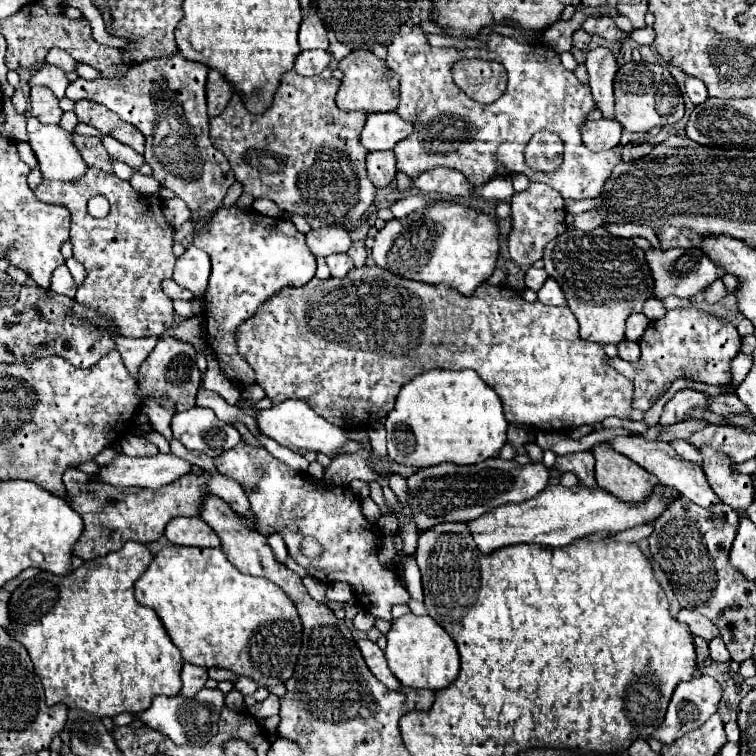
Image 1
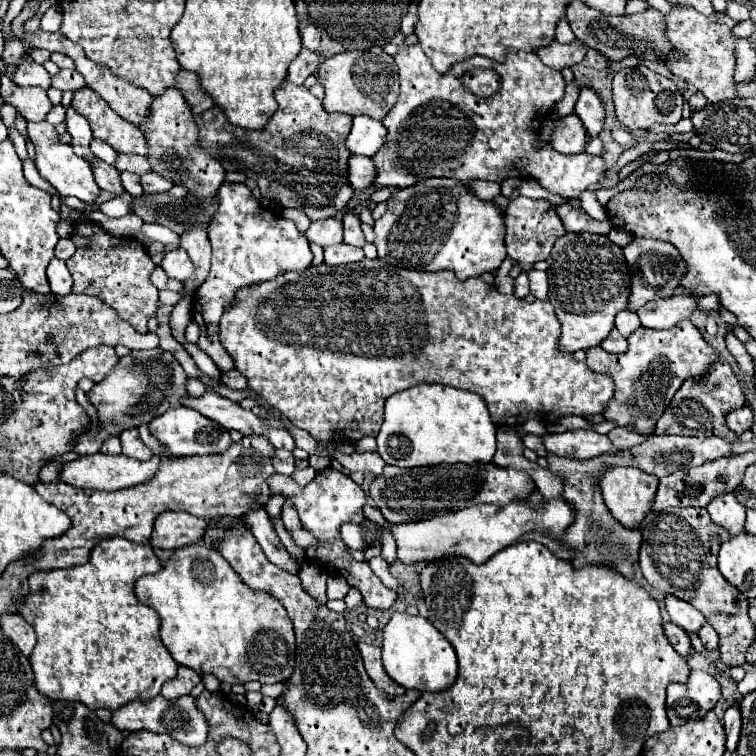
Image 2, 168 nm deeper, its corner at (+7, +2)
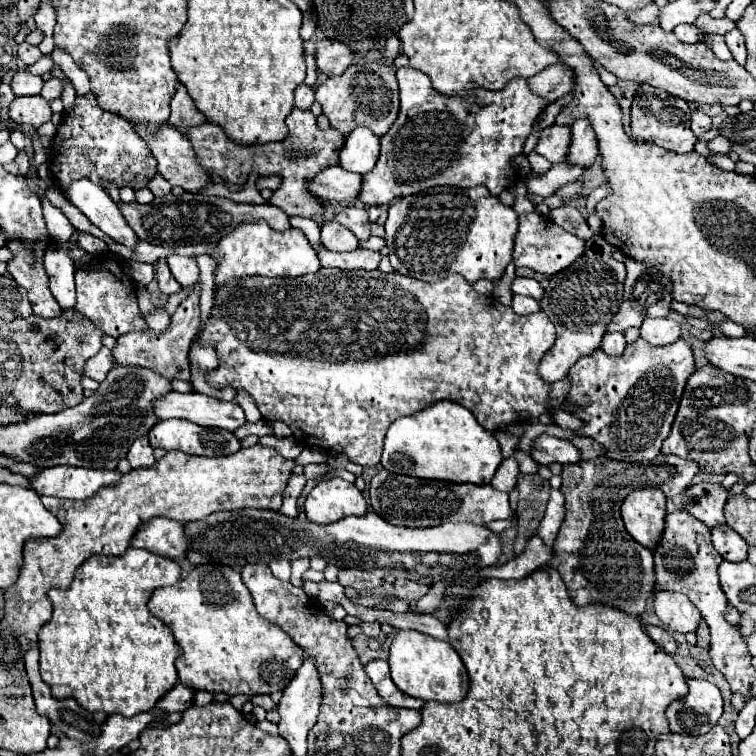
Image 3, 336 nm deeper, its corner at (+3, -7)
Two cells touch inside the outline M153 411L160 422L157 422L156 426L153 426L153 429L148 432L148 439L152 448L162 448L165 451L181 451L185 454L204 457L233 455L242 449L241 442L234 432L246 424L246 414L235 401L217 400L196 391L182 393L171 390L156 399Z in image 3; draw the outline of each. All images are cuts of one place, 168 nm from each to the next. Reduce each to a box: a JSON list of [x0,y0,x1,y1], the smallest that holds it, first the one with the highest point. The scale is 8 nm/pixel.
[[153,391,246,432],[148,419,242,457]]

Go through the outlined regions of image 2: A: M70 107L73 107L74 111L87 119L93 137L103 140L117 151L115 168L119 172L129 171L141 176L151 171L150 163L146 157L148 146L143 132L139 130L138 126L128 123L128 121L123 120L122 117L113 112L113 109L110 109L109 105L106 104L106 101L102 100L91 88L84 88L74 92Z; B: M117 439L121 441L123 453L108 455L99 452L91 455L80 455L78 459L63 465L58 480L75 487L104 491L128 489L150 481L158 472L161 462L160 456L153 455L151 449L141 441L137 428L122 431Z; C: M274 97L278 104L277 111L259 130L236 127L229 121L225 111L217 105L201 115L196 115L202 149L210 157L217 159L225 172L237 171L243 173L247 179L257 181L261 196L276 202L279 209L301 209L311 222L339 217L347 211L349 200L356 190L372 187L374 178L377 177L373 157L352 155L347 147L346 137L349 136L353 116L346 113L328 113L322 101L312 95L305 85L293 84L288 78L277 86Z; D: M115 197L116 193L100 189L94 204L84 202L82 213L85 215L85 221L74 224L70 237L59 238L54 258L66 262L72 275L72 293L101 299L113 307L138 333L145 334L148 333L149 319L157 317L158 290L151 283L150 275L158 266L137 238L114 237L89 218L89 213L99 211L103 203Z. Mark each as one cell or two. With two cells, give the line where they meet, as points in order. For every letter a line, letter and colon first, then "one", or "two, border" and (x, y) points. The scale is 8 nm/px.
A: two, border (118, 154), (125, 152), (145, 156)
B: two, border (122, 454), (133, 456), (140, 460), (146, 460), (153, 455)
C: two, border (351, 153), (348, 158), (347, 177), (348, 182), (356, 189)
D: two, border (70, 237), (74, 242), (75, 249), (66, 262)

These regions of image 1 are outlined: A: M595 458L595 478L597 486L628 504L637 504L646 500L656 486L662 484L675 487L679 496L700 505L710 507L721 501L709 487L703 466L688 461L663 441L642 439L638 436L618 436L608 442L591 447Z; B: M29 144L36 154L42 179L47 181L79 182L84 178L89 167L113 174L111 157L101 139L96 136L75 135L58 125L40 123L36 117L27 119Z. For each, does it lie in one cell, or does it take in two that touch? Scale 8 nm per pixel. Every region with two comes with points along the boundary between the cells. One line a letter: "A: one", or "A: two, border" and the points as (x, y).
A: two, border (606, 442), (616, 451), (624, 454), (651, 472), (659, 483)
B: two, border (73, 134), (72, 143), (89, 166)

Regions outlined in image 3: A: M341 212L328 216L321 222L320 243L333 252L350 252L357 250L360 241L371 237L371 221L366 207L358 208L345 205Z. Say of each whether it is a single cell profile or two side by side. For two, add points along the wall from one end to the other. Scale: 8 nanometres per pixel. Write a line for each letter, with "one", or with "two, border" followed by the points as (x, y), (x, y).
A: two, border (327, 219), (336, 221), (346, 227), (359, 241)

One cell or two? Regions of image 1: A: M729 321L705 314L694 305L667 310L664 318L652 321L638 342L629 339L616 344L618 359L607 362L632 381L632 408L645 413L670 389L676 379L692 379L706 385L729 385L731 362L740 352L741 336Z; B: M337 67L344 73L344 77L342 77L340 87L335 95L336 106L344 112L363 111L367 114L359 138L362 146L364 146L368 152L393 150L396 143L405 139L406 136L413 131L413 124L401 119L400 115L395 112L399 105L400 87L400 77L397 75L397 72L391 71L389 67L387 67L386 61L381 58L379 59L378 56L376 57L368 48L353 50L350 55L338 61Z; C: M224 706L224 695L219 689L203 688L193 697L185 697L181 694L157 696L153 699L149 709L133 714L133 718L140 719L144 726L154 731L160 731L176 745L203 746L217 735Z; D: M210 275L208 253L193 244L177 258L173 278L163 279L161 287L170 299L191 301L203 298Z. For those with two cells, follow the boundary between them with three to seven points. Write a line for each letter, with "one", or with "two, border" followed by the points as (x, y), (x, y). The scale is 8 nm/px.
A: two, border (637, 342), (640, 353), (635, 361), (618, 359)
B: two, border (394, 112), (369, 112), (367, 114)
C: one
D: two, border (173, 277), (184, 288), (195, 297)

